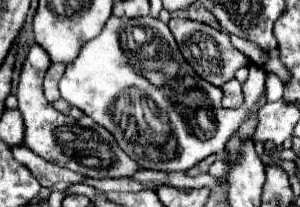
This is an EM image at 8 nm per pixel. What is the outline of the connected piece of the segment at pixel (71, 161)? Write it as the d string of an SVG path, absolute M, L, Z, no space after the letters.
M33 45L21 69L17 99L19 99L19 111L25 119L25 145L33 149L33 153L43 157L45 161L51 161L55 165L67 167L71 171L77 171L93 179L133 177L137 171L141 171L141 167L117 145L113 135L105 127L97 125L91 117L83 115L77 121L53 109L53 105L45 99L41 89L45 69L49 69L49 65L51 61L45 49L41 49L39 45Z

